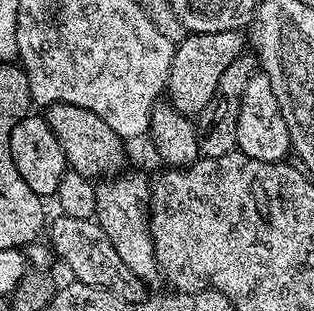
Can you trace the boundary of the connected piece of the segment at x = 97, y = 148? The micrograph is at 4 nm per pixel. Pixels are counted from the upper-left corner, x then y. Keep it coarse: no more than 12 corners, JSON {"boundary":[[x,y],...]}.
{"boundary":[[53,103],[48,129],[69,170],[98,181],[125,168],[127,144],[92,109]]}

